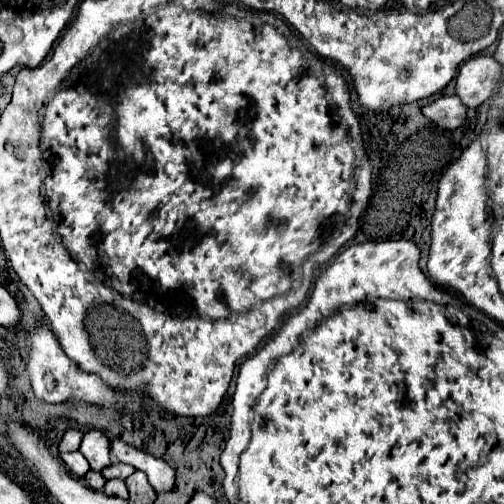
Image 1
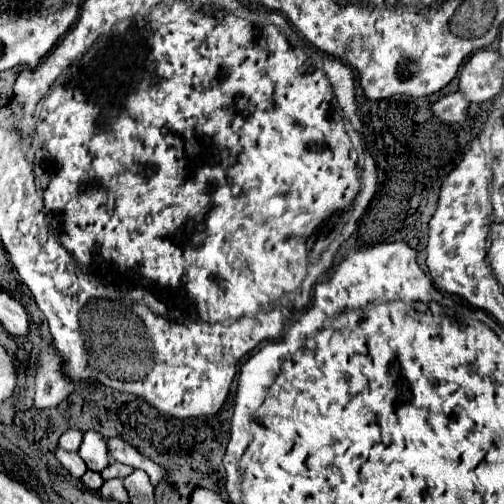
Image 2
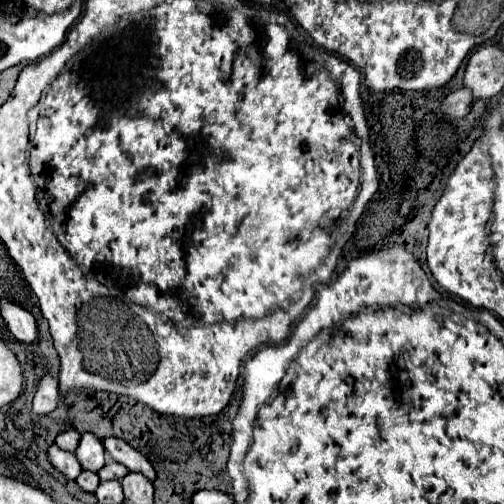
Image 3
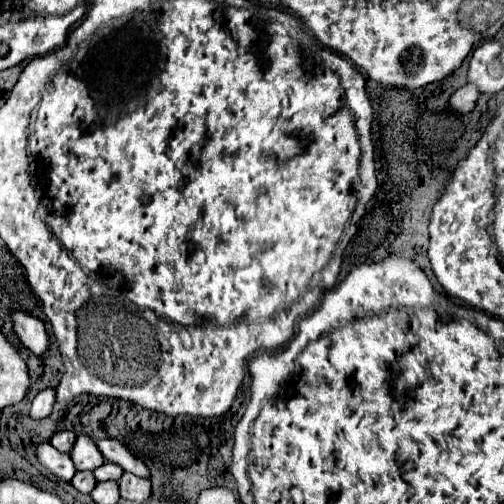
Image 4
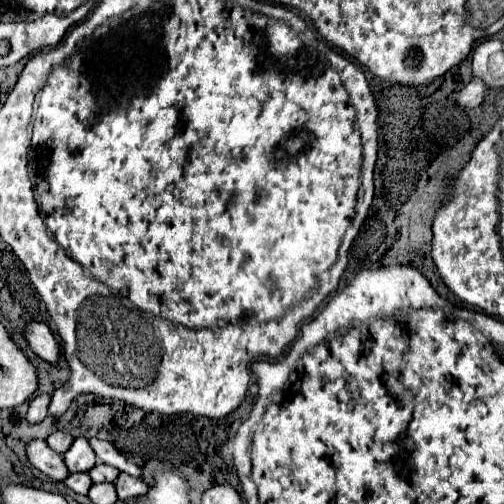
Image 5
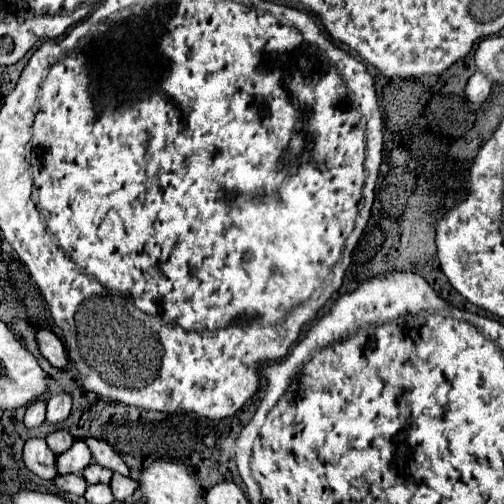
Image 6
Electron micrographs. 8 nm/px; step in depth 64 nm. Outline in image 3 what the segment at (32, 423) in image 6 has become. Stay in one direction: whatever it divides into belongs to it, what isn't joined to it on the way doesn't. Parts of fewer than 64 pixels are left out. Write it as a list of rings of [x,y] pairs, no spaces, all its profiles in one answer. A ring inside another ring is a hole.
[[[44,376],[44,378],[40,380],[40,384],[38,384],[38,390],[36,390],[36,396],[34,396],[32,412],[38,414],[38,416],[50,414],[50,412],[56,408],[58,398],[60,398],[58,380],[52,378],[52,376]]]

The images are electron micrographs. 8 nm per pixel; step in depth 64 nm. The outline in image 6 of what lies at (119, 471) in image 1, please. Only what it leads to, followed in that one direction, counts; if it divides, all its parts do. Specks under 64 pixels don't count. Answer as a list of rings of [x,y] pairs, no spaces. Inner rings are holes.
[[[90,464],[90,466],[82,472],[82,476],[84,476],[84,480],[86,480],[88,484],[98,484],[98,482],[108,484],[108,480],[110,480],[112,474],[110,474],[106,468],[100,468],[98,464]]]

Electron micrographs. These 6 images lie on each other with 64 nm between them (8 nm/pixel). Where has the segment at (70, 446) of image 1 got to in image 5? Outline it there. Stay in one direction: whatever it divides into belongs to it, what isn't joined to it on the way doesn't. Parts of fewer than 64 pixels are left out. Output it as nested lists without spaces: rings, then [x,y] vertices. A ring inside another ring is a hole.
[[[54,432],[54,434],[50,434],[48,438],[46,438],[46,442],[48,442],[48,446],[52,448],[52,450],[56,450],[58,454],[64,454],[70,446],[72,446],[72,442],[74,442],[74,438],[68,434],[68,432]]]

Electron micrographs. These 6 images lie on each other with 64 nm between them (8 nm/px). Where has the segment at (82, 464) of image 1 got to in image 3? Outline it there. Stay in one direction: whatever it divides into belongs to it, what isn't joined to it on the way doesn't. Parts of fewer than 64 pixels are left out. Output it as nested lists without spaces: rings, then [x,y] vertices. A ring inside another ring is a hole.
[[[52,444],[52,446],[48,448],[48,460],[50,460],[50,464],[52,464],[58,472],[62,472],[68,480],[76,480],[78,472],[82,470],[82,468],[80,468],[80,462],[76,460],[76,456],[74,456],[72,452],[64,452],[64,450],[56,448],[56,444]]]

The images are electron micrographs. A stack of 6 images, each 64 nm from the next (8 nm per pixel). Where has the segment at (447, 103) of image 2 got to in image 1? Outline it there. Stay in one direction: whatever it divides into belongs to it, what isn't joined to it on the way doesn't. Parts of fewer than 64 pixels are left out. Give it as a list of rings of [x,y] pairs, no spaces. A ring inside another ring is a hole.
[[[456,94],[434,100],[432,104],[424,106],[422,112],[426,118],[430,118],[432,122],[436,122],[438,126],[446,130],[454,130],[466,120],[466,106],[462,104],[462,100]]]

